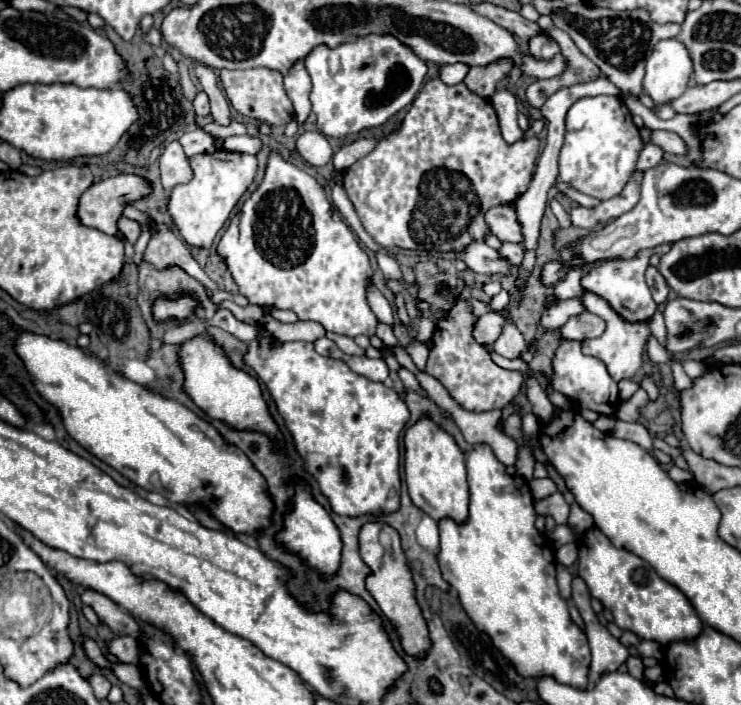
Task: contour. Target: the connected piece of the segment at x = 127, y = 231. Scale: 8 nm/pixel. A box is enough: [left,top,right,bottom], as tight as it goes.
[118,216,142,244]

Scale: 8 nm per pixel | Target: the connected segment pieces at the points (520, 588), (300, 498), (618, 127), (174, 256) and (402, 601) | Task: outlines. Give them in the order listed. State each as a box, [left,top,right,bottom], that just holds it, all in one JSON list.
[[438,444,590,688],[278,486,340,574],[558,96,642,198],[144,224,210,286],[360,522,430,656]]

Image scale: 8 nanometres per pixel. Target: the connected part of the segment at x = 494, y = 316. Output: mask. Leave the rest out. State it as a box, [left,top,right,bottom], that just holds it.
[472,306,510,350]

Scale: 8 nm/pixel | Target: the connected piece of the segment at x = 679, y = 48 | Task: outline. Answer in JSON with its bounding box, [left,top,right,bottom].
[642,38,692,106]

